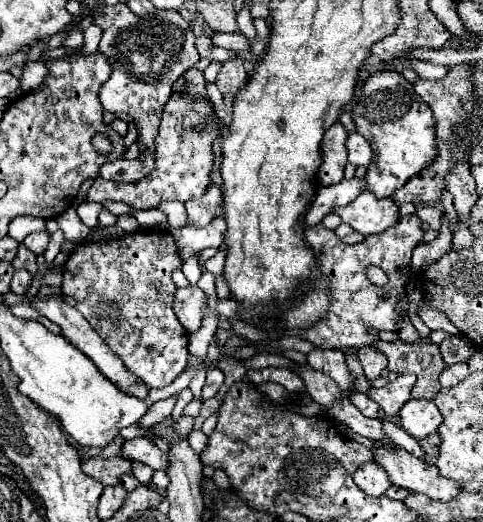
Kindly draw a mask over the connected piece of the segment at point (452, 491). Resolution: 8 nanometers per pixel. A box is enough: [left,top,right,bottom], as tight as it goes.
[375,446,463,502]

